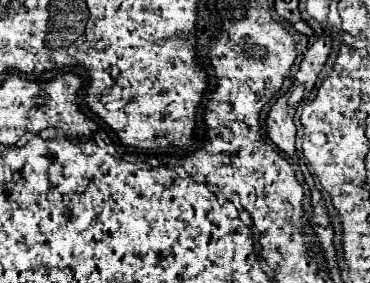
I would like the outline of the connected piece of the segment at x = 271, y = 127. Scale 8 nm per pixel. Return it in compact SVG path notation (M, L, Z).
M279 97L267 117L267 135L283 153L298 161L295 147L297 127L293 123L293 117L295 117L295 107L287 105L285 97Z

